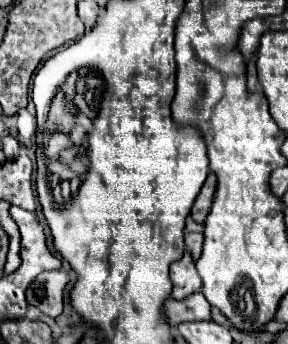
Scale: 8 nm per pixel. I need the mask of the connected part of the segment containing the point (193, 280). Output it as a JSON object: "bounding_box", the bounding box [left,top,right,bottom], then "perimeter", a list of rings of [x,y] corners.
{"bounding_box":[170,251,202,299],"perimeter":[[[184,251],[182,259],[178,259],[170,265],[170,281],[174,285],[172,293],[170,293],[172,299],[184,299],[184,297],[200,291],[202,279],[200,279],[194,259],[188,251]]]}

